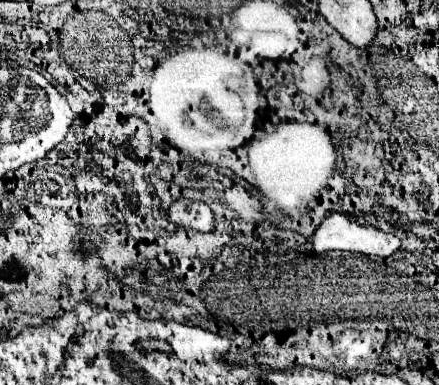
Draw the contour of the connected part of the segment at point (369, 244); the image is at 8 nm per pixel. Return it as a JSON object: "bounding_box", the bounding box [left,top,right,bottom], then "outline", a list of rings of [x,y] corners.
{"bounding_box":[313,212,401,256],"outline":[[[333,212],[313,234],[313,250],[347,250],[367,256],[391,256],[401,246],[401,240],[393,234],[385,234],[369,224],[357,222],[345,214]]]}

